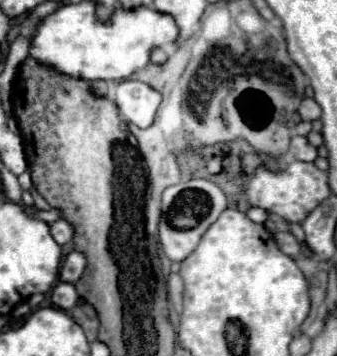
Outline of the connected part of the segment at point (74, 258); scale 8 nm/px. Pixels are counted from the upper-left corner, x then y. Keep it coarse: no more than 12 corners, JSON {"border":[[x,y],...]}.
{"border":[[71,251],[61,267],[61,281],[77,283],[83,275],[87,257]]}

